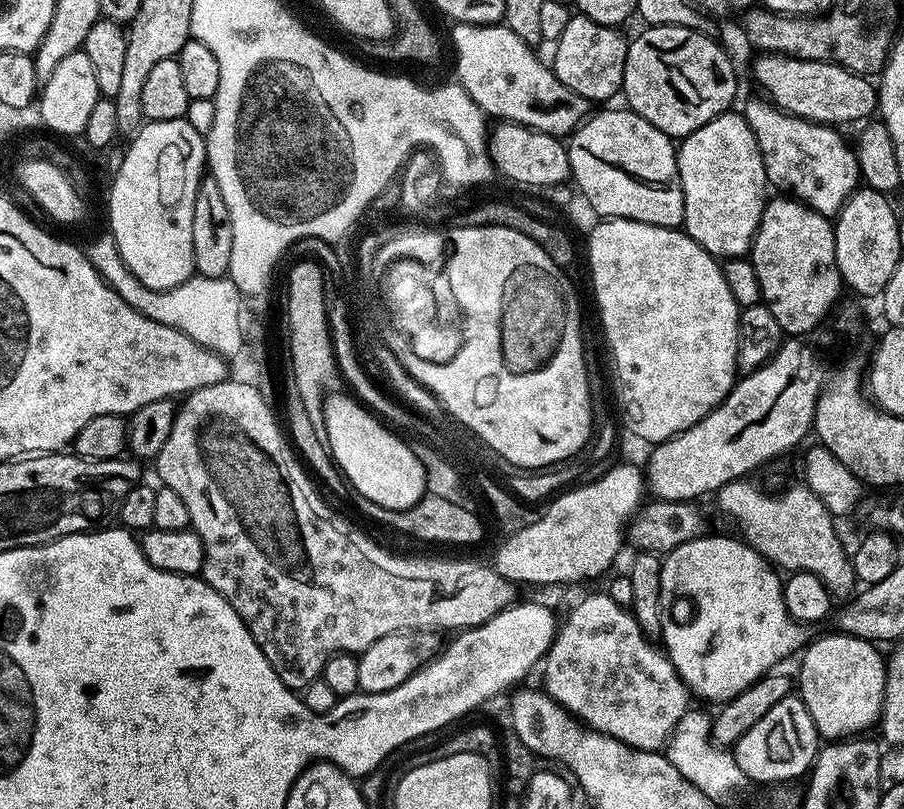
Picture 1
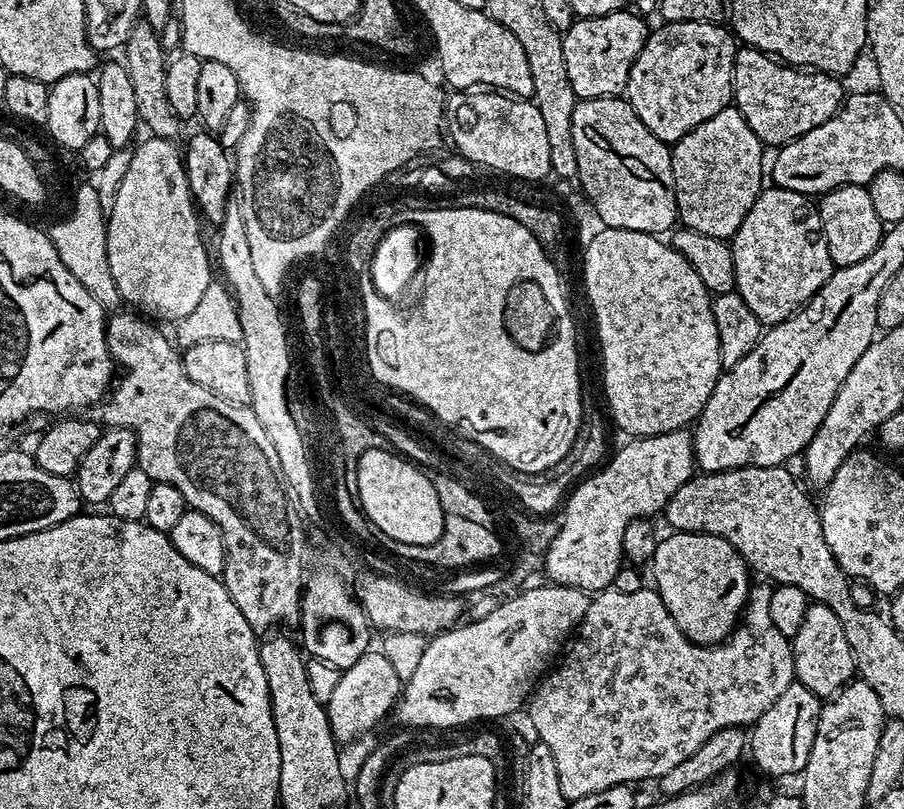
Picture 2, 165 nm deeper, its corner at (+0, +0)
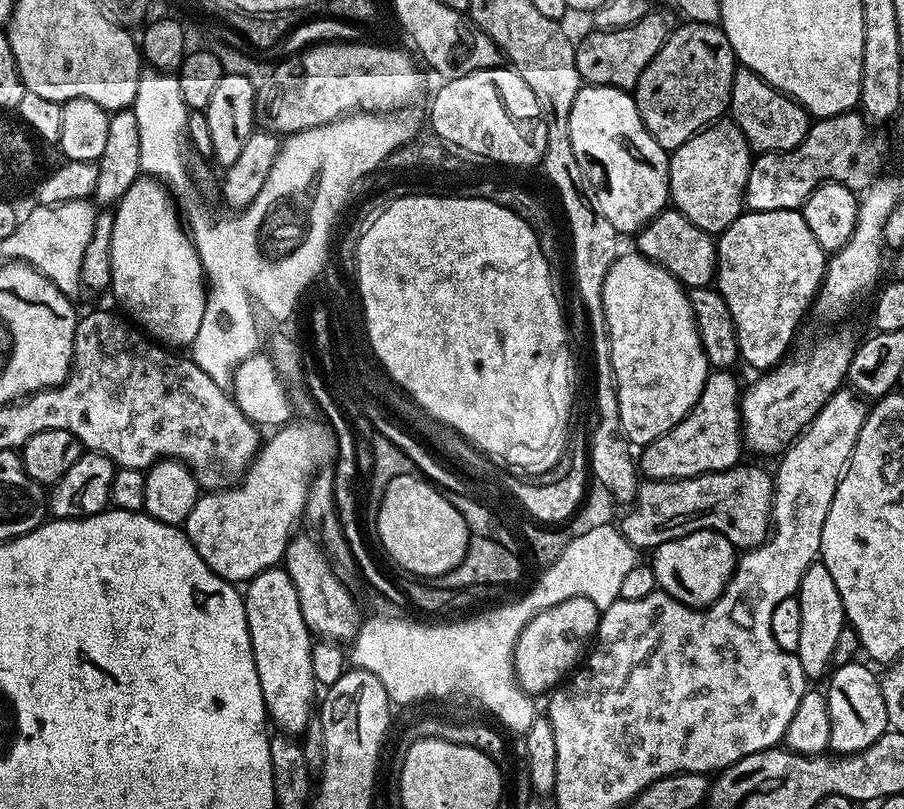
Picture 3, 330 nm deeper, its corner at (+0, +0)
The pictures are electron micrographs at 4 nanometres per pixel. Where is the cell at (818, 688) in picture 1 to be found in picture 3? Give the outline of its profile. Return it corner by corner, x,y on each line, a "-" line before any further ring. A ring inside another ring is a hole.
824,563
812,564
806,574
802,574
798,599
802,606
802,634
798,638
798,650
795,654
802,662
805,677
823,677
829,671
828,663
840,644
844,628
846,632
842,594
838,594
838,586
834,586
834,578
830,570
826,570

